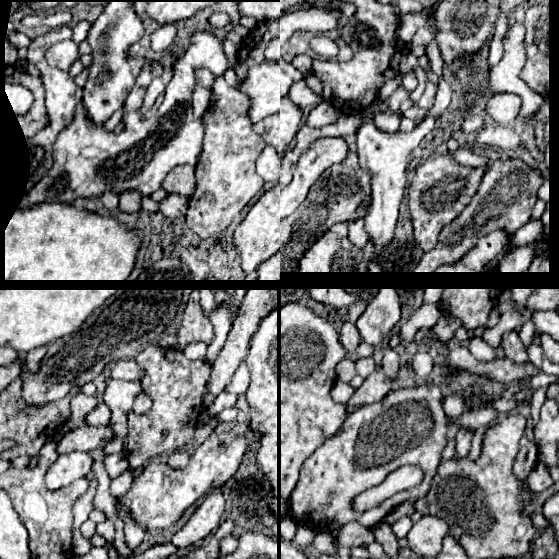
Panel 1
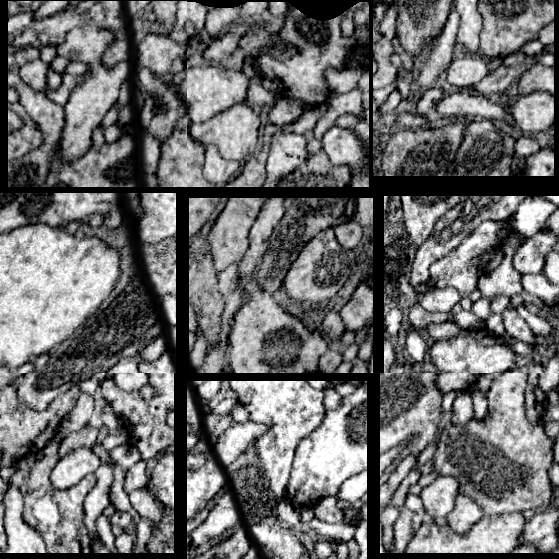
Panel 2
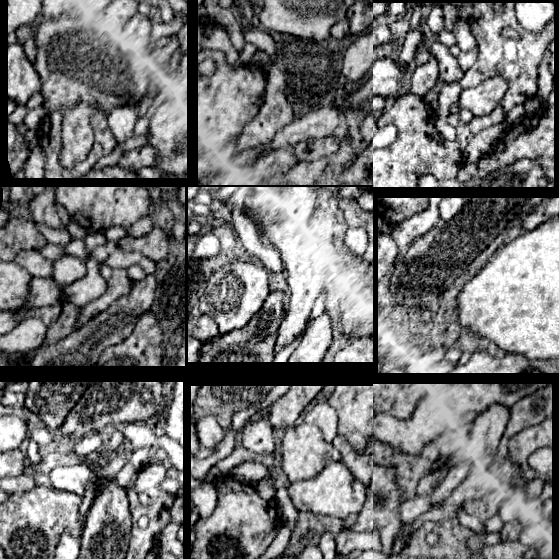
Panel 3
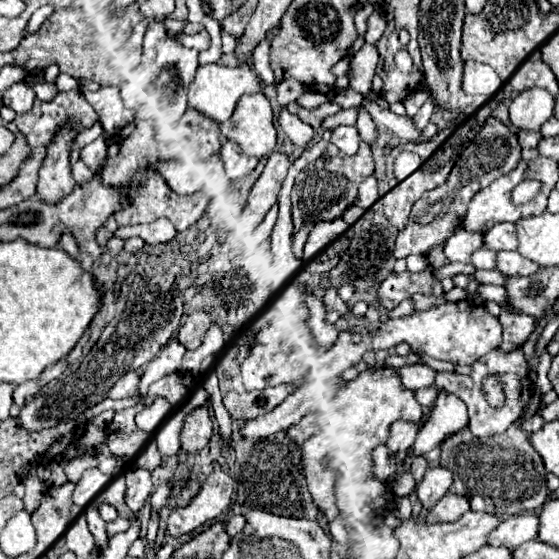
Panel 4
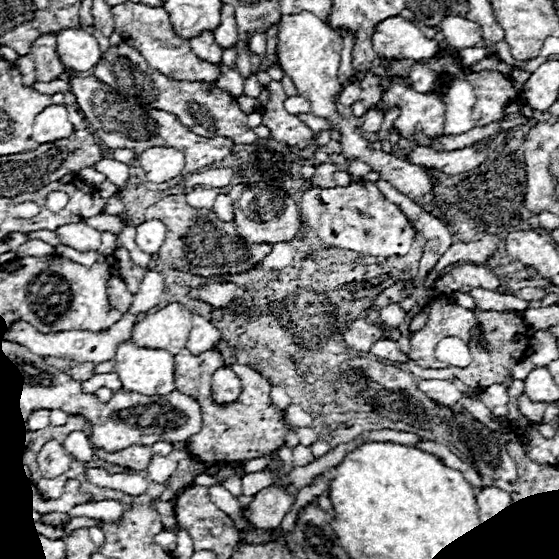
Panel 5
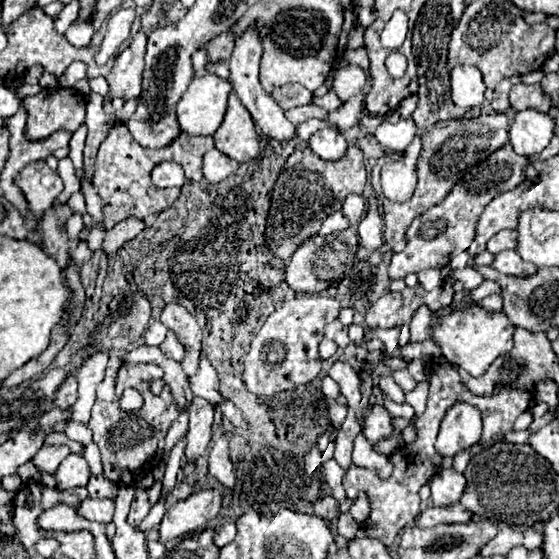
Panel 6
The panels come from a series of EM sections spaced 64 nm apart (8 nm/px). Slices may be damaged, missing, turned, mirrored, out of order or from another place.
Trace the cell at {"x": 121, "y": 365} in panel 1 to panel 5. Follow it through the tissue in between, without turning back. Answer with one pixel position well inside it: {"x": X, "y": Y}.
{"x": 443, "y": 392}

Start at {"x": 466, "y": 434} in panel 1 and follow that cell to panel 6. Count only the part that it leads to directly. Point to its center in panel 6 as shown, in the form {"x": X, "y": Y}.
{"x": 461, "y": 428}

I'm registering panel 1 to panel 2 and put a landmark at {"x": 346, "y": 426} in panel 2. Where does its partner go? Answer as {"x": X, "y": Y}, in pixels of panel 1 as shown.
{"x": 360, "y": 442}

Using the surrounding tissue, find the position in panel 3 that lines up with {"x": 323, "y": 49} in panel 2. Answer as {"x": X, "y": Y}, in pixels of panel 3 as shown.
{"x": 210, "y": 528}

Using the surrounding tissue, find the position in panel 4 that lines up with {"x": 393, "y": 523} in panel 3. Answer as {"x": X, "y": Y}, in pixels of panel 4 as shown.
{"x": 146, "y": 60}

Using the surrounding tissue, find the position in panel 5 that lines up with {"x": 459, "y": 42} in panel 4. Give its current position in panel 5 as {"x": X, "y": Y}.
{"x": 23, "y": 153}

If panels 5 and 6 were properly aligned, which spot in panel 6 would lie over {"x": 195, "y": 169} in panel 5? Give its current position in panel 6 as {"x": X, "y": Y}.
{"x": 384, "y": 208}

